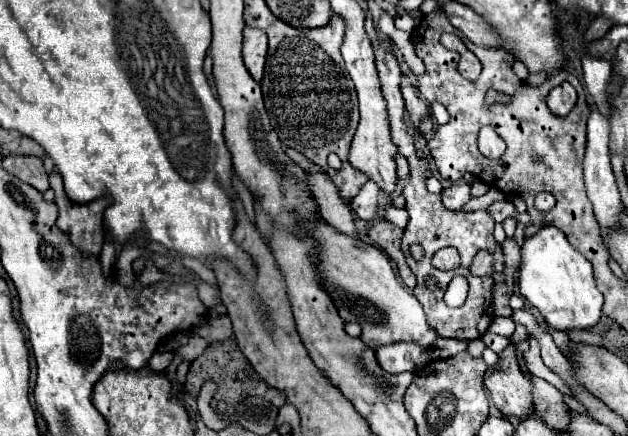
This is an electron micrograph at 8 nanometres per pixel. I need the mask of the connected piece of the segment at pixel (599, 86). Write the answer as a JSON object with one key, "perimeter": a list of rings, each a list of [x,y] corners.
{"perimeter":[[[587,55],[587,57],[583,57],[583,73],[585,73],[587,91],[593,95],[599,111],[603,115],[607,115],[609,107],[605,101],[605,87],[607,87],[607,81],[611,77],[611,63],[605,59]]]}

